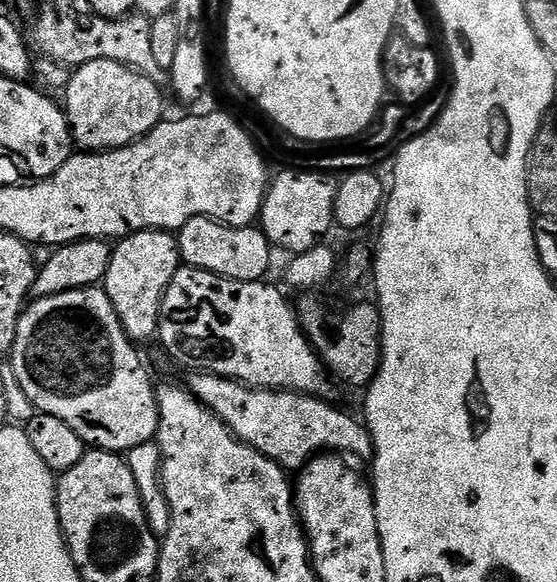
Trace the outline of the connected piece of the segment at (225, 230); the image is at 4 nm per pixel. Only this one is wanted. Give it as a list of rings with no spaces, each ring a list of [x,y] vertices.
[[[197,217],[179,228],[177,238],[179,253],[186,266],[205,269],[209,273],[233,281],[258,283],[268,278],[269,253],[272,245],[258,226],[230,227],[228,223],[219,223],[215,219]]]

